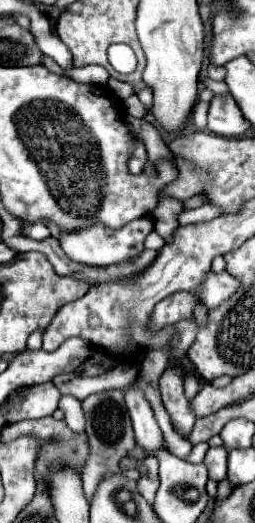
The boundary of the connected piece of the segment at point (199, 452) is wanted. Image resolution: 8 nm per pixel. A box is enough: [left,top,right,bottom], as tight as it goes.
[185,442,209,462]

